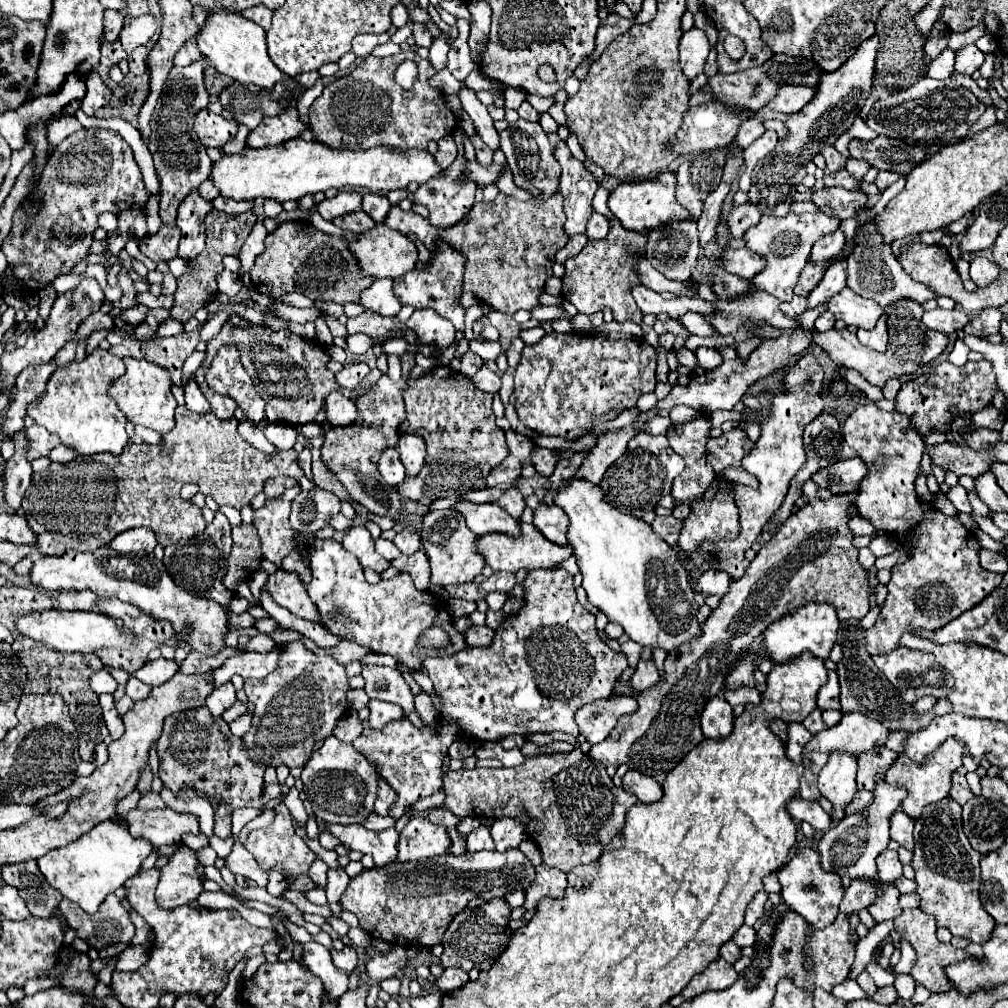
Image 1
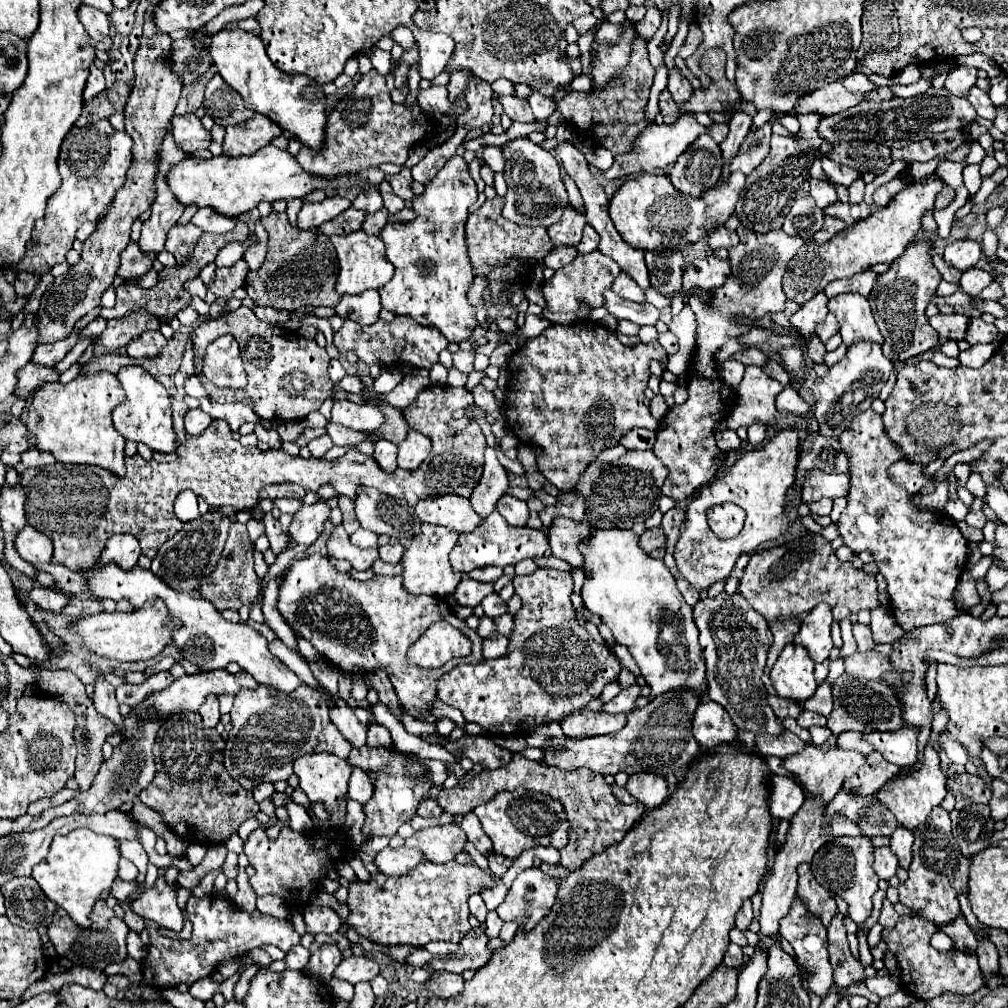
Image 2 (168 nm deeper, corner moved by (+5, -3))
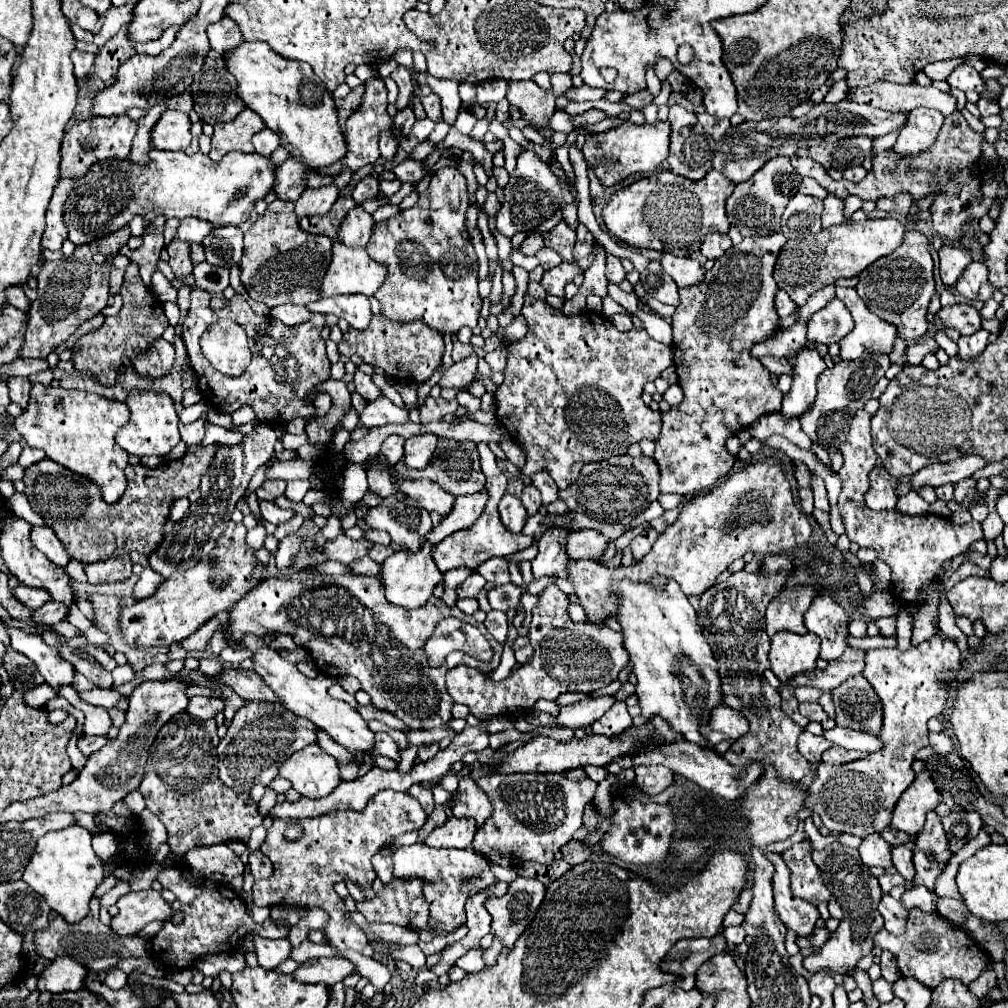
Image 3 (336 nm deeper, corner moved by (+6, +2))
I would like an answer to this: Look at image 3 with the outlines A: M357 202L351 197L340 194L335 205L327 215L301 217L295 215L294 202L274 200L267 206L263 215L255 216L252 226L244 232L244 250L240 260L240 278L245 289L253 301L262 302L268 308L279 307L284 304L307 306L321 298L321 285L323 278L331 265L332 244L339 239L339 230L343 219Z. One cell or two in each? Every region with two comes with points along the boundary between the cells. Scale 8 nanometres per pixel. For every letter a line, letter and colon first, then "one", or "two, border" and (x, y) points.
A: two, border (300, 219), (298, 223), (306, 231), (318, 234), (323, 233), (332, 241)

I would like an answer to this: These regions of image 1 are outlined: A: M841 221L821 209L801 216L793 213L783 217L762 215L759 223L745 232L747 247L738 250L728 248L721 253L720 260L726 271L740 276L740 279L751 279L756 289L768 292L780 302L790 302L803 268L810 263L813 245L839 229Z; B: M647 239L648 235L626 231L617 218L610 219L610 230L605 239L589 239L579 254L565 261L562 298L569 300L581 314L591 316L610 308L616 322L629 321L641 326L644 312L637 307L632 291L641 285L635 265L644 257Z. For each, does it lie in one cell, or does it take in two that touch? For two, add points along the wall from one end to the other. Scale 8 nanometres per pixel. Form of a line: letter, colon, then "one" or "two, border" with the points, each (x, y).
A: two, border (745, 247), (755, 251), (765, 260), (764, 268), (751, 279)
B: one

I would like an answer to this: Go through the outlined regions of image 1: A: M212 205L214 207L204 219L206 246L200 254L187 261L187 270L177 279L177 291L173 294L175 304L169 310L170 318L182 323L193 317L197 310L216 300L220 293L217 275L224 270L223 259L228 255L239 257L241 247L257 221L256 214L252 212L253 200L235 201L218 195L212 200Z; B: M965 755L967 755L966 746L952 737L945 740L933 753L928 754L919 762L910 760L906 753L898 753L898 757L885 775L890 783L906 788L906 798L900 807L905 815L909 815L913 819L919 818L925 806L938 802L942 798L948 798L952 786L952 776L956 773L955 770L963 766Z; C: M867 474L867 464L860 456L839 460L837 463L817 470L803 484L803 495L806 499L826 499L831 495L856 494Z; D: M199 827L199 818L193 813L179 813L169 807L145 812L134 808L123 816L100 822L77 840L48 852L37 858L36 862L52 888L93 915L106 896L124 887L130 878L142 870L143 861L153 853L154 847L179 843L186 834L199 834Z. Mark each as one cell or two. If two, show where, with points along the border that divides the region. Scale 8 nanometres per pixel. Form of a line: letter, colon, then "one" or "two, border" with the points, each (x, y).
A: two, border (213, 207), (230, 214), (239, 214), (247, 210), (251, 211)
B: one
C: two, border (809, 479), (812, 479), (819, 486), (825, 487), (832, 494)
D: two, border (123, 816), (128, 830), (133, 835), (144, 837), (154, 846)

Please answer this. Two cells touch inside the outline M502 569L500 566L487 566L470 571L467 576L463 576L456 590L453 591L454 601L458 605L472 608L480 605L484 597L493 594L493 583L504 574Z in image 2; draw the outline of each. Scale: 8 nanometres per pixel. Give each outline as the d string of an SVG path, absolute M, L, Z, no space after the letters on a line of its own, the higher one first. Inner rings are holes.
M500 566L476 568L476 570L467 573L467 576L471 577L471 579L475 579L475 581L490 582L493 584L501 575L504 574L504 571L502 571L502 569L503 568L500 568Z
M463 576L462 581L456 586L456 590L453 591L453 598L458 605L474 608L481 604L484 597L493 594L493 592L494 584L475 581L471 577Z

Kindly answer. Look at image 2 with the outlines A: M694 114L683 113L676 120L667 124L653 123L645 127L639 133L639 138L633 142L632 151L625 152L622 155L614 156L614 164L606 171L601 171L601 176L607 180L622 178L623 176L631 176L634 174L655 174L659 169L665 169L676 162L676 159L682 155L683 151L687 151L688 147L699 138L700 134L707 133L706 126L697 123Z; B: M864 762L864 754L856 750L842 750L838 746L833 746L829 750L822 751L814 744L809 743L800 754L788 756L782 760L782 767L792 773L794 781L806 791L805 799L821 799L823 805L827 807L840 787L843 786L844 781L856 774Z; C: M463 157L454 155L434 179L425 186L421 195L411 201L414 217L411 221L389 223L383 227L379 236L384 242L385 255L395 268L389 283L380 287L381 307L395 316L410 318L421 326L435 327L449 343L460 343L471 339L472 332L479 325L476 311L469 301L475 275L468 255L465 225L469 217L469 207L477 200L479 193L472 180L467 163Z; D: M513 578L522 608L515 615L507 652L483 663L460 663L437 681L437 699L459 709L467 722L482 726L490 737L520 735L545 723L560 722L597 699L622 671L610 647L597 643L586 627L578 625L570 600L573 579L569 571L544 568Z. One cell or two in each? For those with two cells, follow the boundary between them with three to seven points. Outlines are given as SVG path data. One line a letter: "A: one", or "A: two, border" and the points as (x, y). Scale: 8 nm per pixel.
A: one
B: one
C: one
D: one

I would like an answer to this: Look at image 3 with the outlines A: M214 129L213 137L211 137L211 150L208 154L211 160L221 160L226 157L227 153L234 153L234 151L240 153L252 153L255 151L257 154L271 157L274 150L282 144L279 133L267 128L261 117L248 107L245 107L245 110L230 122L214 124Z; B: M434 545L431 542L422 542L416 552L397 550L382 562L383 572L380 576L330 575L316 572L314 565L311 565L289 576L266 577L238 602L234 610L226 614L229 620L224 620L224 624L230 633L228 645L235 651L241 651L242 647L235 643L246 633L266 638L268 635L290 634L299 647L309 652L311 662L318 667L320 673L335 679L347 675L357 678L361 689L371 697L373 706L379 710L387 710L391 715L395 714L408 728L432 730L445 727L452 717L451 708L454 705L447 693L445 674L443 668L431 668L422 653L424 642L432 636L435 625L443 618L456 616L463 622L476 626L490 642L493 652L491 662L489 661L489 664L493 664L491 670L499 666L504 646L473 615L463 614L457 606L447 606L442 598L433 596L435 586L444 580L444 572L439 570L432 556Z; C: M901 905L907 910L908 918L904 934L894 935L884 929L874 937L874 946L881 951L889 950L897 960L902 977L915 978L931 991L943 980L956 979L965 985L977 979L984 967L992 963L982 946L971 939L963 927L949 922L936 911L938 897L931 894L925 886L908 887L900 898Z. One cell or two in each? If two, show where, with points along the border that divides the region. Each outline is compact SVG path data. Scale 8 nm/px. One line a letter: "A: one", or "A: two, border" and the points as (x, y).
A: two, border (266, 127), (261, 129), (252, 138), (254, 150)
B: two, border (380, 576), (386, 599), (403, 608), (411, 609), (418, 607), (432, 594)
C: two, border (936, 911), (925, 913), (916, 908), (907, 912)

